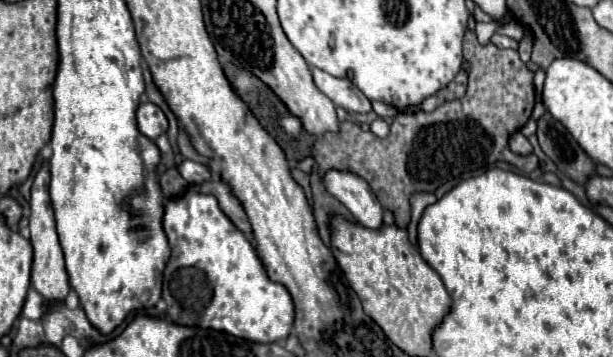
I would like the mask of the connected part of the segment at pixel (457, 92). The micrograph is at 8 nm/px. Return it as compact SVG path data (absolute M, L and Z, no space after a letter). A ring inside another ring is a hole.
M461 69L459 75L457 75L443 91L435 93L431 99L425 99L425 101L421 103L421 109L423 109L423 111L433 111L435 107L439 107L439 105L445 103L445 101L461 99L461 97L467 93L467 75L469 75L469 73L467 73L465 69Z

